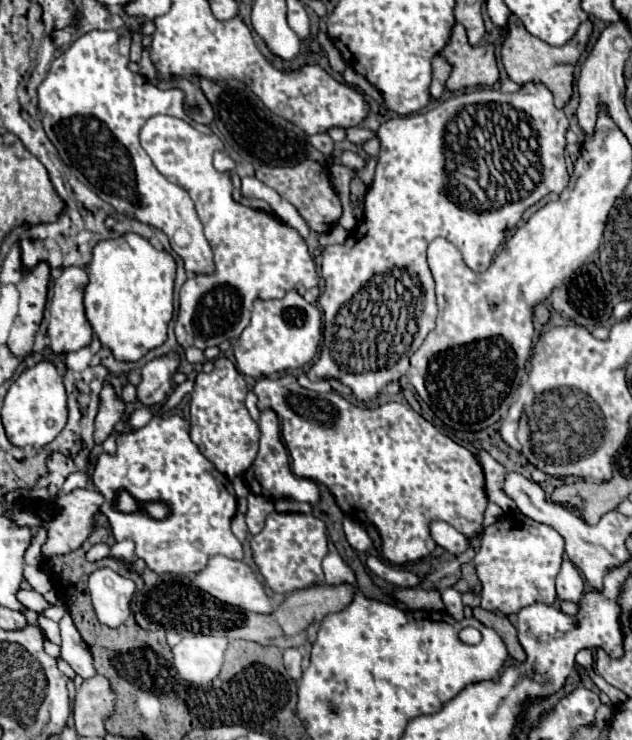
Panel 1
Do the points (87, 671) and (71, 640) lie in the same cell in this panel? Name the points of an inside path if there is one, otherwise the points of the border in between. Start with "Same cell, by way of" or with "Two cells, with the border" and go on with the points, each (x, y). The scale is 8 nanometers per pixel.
Same cell, by way of (76, 657)

